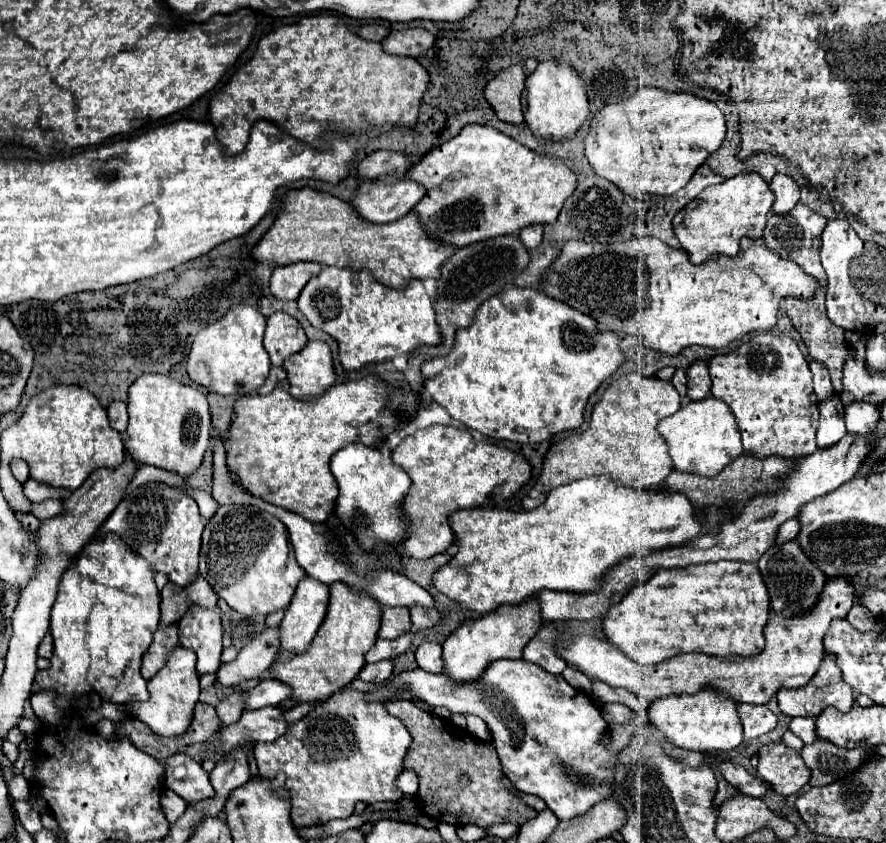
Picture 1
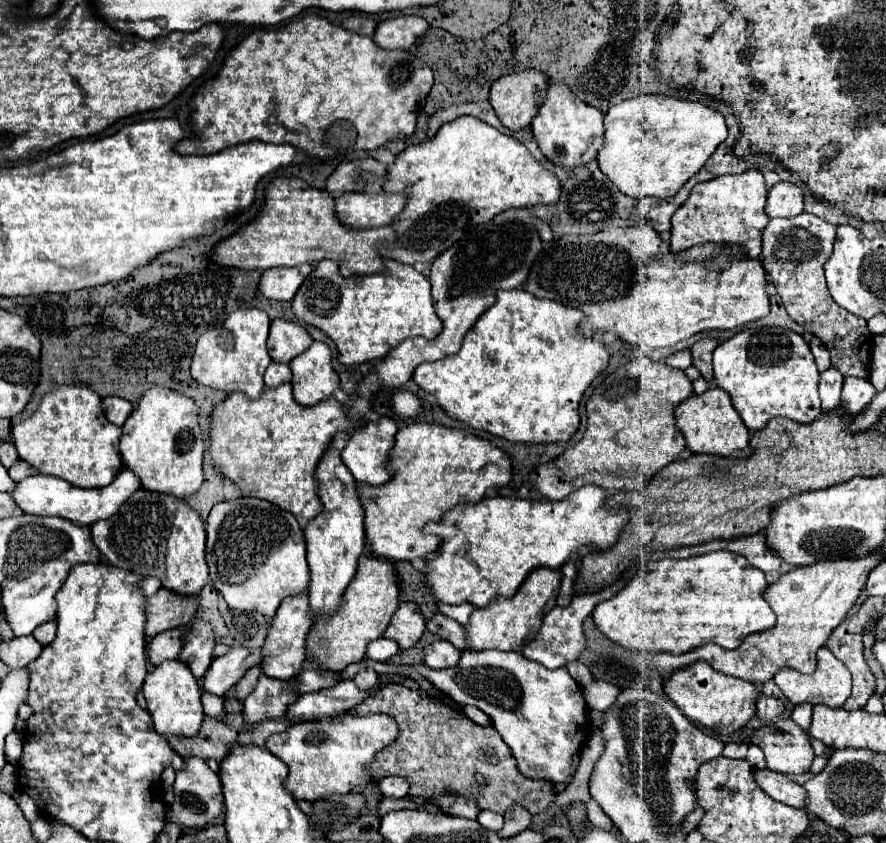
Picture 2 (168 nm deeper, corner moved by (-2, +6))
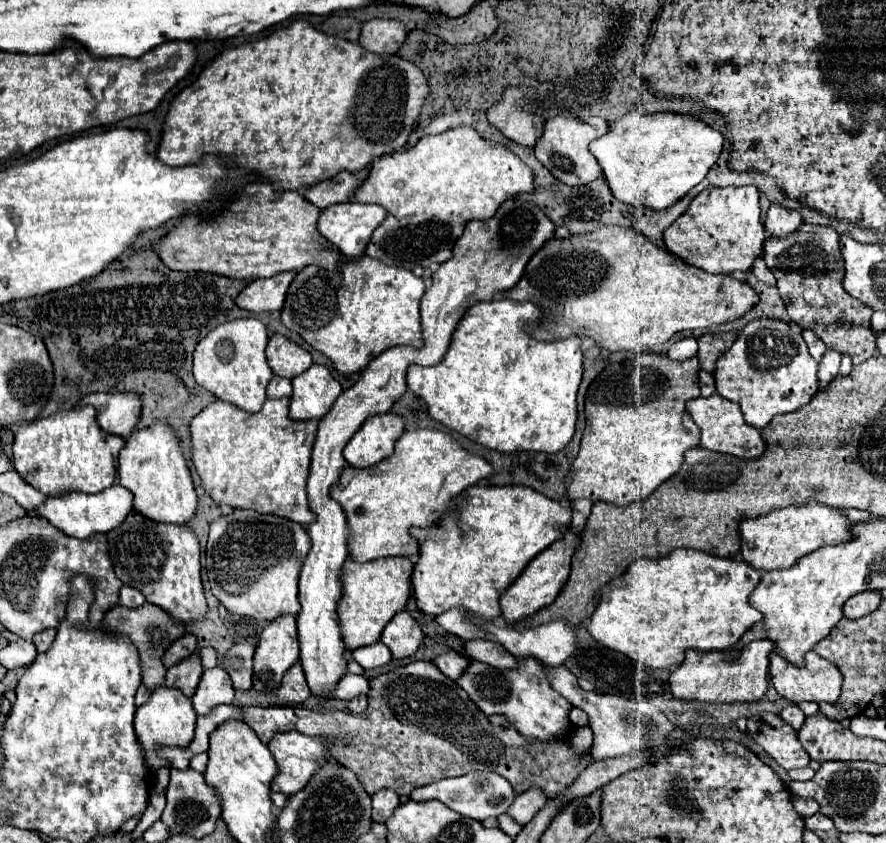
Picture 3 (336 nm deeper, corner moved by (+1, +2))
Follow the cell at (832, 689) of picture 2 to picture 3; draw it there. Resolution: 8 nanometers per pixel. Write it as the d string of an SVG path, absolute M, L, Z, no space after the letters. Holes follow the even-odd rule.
M772 652L770 654L770 680L772 680L774 688L776 688L776 692L782 698L790 700L790 702L810 700L810 702L828 702L828 704L834 704L838 700L838 696L840 696L844 676L840 674L840 670L832 662L824 660L816 652L808 652L806 654L806 666L804 668L792 666L778 652Z

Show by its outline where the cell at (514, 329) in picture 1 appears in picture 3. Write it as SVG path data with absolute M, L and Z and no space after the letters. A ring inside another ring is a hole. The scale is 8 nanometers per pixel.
M496 298L492 302L474 304L458 324L450 350L440 364L424 368L412 364L408 368L408 388L418 394L434 420L480 442L498 452L546 452L554 454L568 446L576 426L576 394L584 372L582 338L544 342L536 340L528 330L542 322L542 310L532 302L516 302Z

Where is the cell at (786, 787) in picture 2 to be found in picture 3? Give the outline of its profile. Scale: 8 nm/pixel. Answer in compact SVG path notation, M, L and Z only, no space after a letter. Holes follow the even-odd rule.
M792 796L792 806L794 810L802 816L802 818L808 818L808 816L814 816L818 812L818 804L810 798L800 798L800 796Z

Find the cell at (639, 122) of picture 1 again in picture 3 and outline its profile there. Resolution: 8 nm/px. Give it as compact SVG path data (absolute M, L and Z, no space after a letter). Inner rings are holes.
M626 112L614 124L610 124L608 134L594 140L590 144L590 152L598 158L598 164L608 180L608 186L616 200L632 206L648 206L652 210L664 210L678 202L690 188L704 180L706 172L718 160L722 152L722 134L704 124L700 118L682 116L674 112L658 112L658 114L642 114L642 112Z

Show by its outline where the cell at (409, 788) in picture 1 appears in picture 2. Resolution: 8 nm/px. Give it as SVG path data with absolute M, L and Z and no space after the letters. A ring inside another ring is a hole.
M387 776L379 782L379 792L383 798L403 798L409 792L409 786L405 778L399 776Z

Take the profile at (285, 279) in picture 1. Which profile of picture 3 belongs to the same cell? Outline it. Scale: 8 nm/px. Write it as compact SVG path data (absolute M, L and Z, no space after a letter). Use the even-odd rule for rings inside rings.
M280 272L272 278L258 278L238 294L236 304L250 312L282 310L288 286L292 284L294 276L296 272Z

